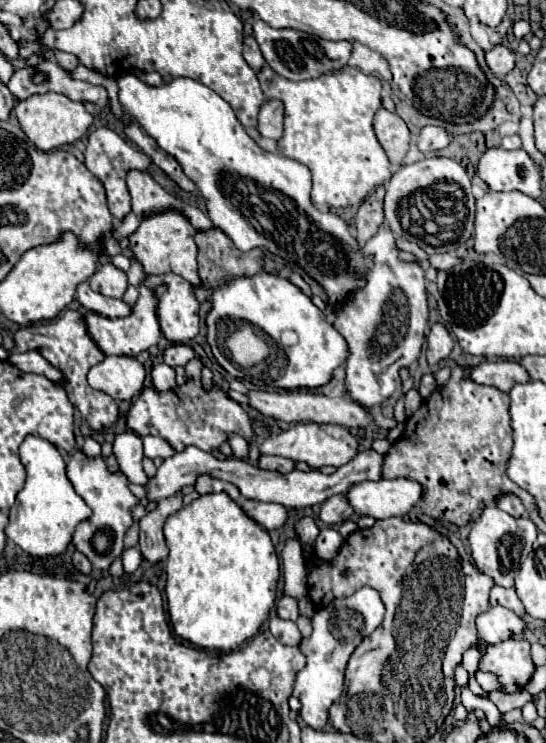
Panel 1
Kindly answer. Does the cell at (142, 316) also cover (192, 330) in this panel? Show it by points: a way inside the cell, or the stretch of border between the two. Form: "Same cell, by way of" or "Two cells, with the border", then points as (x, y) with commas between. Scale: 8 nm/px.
Two cells, with the border (157, 297), (158, 320), (160, 323), (160, 328), (163, 336)

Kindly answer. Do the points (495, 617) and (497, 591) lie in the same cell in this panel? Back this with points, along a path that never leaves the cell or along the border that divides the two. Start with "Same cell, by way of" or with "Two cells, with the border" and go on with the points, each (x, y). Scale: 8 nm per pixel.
Two cells, with the border (489, 607), (505, 606), (506, 608), (513, 610), (516, 614), (518, 614), (518, 616), (521, 616), (522, 618), (527, 618)

